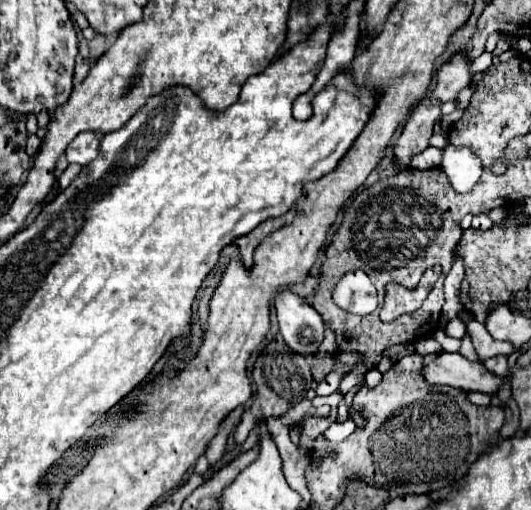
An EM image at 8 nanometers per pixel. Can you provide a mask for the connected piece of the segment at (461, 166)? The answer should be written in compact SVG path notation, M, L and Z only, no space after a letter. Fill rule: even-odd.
M451 143L445 147L441 169L447 173L453 189L459 193L471 191L483 173L481 159L471 149L455 147Z

